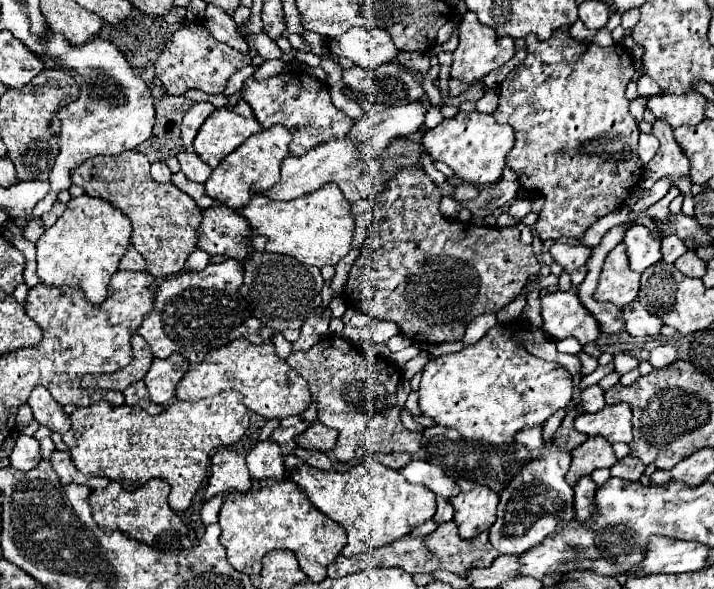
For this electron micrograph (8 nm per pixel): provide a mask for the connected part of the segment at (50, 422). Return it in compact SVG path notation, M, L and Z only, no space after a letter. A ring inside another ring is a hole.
M35 386L27 404L31 406L33 418L39 424L47 426L51 432L65 434L69 430L69 426L71 426L69 416L63 412L63 406L59 402L55 402L55 398L49 394L47 388Z

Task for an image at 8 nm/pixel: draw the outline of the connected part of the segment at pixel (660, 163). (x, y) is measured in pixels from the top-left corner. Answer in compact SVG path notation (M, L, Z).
M657 120L653 124L653 134L661 142L661 148L657 156L643 166L641 186L651 188L663 176L667 176L673 186L677 184L677 180L689 178L689 162L687 156L681 152L677 140L673 138L673 128L663 120Z

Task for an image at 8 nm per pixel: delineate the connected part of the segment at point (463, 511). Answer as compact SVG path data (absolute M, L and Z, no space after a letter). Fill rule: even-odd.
M475 484L471 490L467 490L467 492L461 492L459 496L455 496L453 500L451 500L451 504L453 504L453 508L455 508L455 524L459 526L459 536L461 538L473 538L473 536L479 536L481 532L485 532L485 530L489 530L491 526L493 526L493 522L495 522L495 512L497 512L497 504L499 504L499 496L493 492L493 490L489 490L487 486L479 486L479 484Z

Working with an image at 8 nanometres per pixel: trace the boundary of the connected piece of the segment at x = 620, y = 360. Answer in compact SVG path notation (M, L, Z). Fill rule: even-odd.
M615 354L613 356L613 366L615 366L615 372L625 374L625 372L637 368L639 366L639 360L633 358L633 356L629 356L629 354Z

